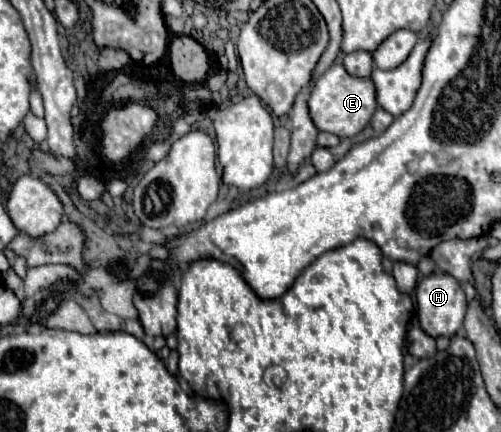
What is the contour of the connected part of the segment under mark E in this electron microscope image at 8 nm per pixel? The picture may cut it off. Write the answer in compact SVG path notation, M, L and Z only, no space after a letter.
M333 64L315 80L309 100L307 100L307 108L317 130L337 134L339 138L353 138L369 124L377 108L375 86L369 78L355 78L347 74L343 64Z

